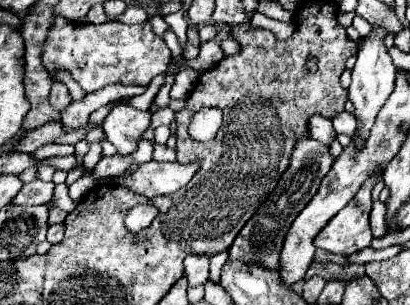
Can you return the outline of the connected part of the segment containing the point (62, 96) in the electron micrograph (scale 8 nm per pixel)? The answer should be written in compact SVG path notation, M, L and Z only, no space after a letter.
M55 81L53 87L51 87L51 93L49 93L49 101L51 101L51 105L53 105L57 111L63 111L63 109L73 101L73 99L69 97L67 87L65 87L63 83Z

